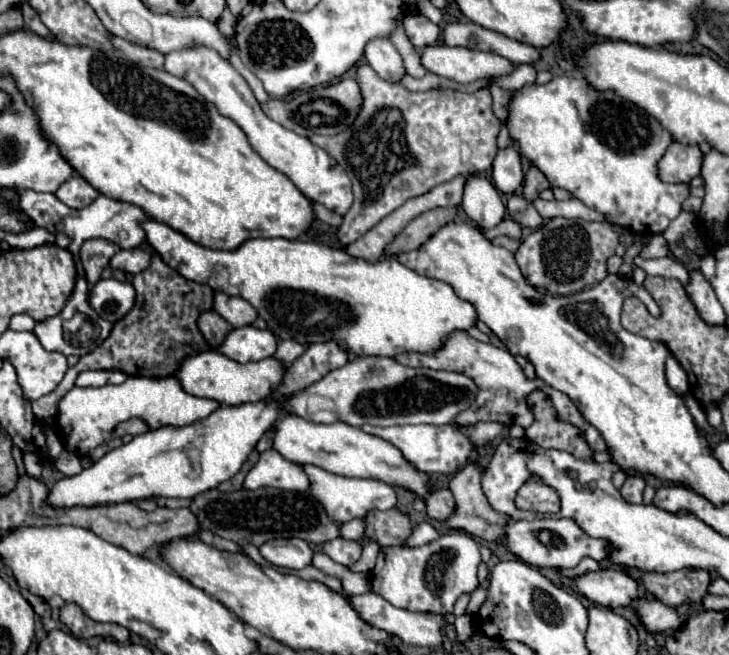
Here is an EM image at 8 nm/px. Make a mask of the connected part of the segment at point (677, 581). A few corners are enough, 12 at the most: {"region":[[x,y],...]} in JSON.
{"region":[[684,568],[630,576],[660,602],[676,606],[706,596],[710,574]]}

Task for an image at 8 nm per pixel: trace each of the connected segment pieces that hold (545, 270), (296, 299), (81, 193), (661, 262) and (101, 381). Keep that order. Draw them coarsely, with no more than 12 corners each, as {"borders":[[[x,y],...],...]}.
{"borders":[[[552,218],[514,258],[526,282],[566,296],[608,276],[608,222]],[[144,220],[188,280],[280,340],[432,354],[476,322],[450,284],[312,240],[210,250]],[[78,174],[54,194],[70,208],[84,208],[98,192]],[[672,256],[644,260],[634,264],[650,276],[674,278],[688,286],[688,270]],[[88,370],[76,380],[76,386],[120,384],[128,376],[118,370]]]}

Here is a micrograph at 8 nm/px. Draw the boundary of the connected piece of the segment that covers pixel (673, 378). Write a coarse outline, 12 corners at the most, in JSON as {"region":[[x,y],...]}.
{"region":[[669,355],[665,363],[668,384],[678,392],[688,392],[688,380],[680,363]]}

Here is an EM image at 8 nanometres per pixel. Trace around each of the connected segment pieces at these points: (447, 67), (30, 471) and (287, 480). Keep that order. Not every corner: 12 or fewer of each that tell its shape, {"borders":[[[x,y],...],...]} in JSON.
{"borders":[[[426,46],[420,64],[454,82],[500,78],[512,62],[452,46]],[[24,454],[26,474],[40,478],[42,460],[38,454]],[[276,450],[260,454],[244,490],[262,486],[304,492],[310,480],[300,464]]]}

